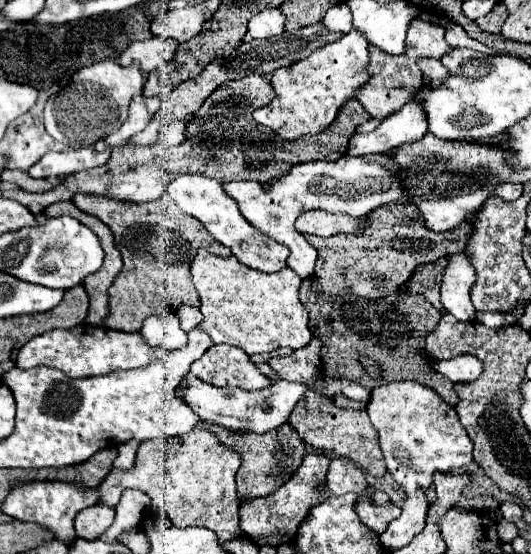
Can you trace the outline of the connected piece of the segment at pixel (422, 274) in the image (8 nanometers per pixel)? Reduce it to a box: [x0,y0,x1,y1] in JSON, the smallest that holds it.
[409,257,449,309]

